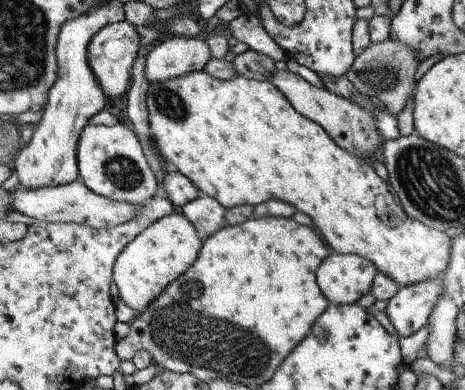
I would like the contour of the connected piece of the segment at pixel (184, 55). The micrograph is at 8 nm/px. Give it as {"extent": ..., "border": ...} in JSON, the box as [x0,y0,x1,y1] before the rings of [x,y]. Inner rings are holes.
{"extent":[144,36,210,84],"border":[[[173,36],[146,54],[144,75],[148,84],[161,82],[194,70],[202,70],[210,58],[209,47],[204,40]]]}

